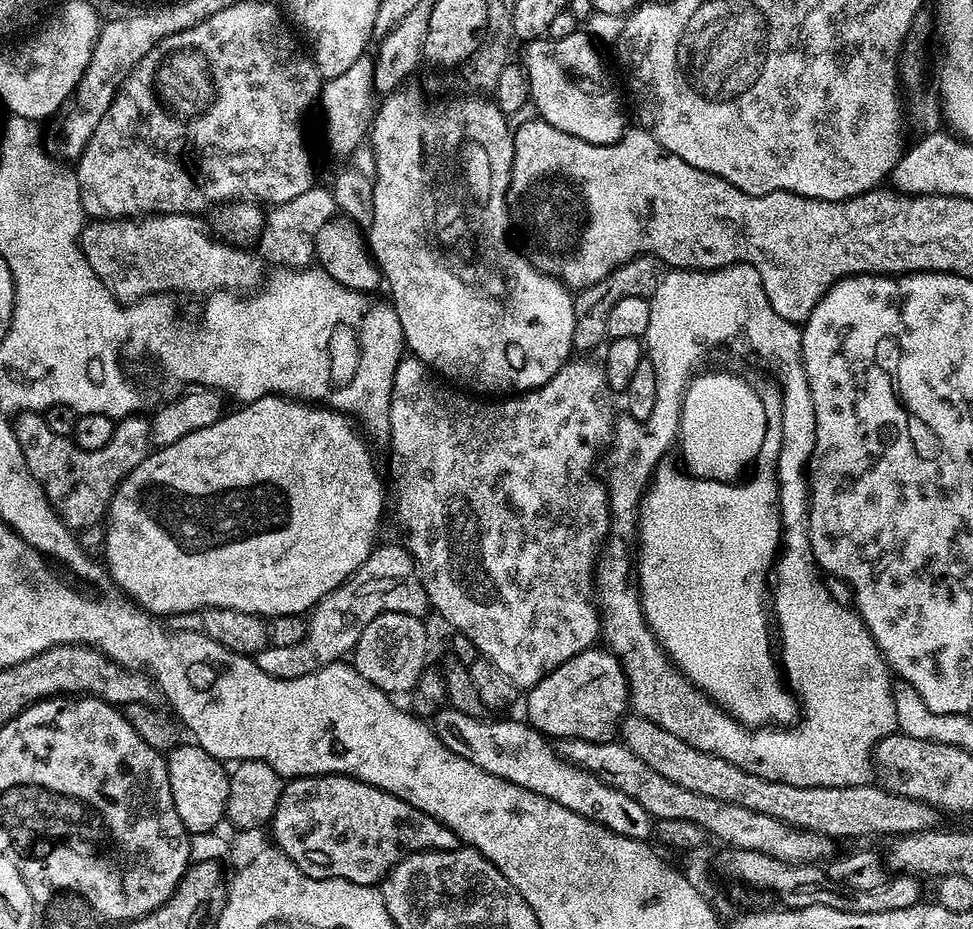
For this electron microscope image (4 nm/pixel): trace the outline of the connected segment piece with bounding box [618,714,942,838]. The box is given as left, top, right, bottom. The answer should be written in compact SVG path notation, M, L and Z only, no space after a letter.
M625 715L618 729L618 740L631 752L638 754L646 766L658 770L658 774L664 778L670 778L670 782L678 782L678 786L694 790L694 794L706 794L706 798L718 798L727 804L746 806L746 810L778 818L793 828L821 832L824 836L895 838L908 836L912 832L933 831L939 825L936 823L942 819L941 813L926 802L899 796L883 786L875 788L872 782L845 788L807 788L758 778L758 774L742 770L742 766L734 766L734 762L726 762L726 758L718 758L718 754L698 750L682 742L682 738L674 738L670 730L662 730L662 726L644 716Z

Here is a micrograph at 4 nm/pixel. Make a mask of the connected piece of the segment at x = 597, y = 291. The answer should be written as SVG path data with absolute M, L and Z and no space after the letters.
M641 254L618 266L613 272L608 272L606 278L594 282L589 288L579 289L572 302L574 306L573 349L580 354L588 354L584 352L592 352L596 347L599 349L608 336L606 318L610 318L610 310L614 310L614 306L617 302L622 302L622 298L650 298L665 271L665 265L661 264L657 256Z

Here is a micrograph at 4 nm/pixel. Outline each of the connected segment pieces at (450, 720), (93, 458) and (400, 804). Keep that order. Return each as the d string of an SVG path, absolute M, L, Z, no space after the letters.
M445 706L431 717L430 727L445 746L454 750L454 754L474 762L478 770L486 770L486 774L494 774L494 778L514 782L514 786L522 786L542 798L550 798L574 814L600 824L619 836L641 842L653 839L653 817L638 802L634 802L630 794L622 794L622 790L605 782L597 773L564 760L544 734L523 719L488 719L467 716L462 714L462 710Z
M21 412L15 417L16 437L22 446L22 455L26 458L28 472L34 474L34 478L40 483L41 490L44 491L44 496L48 499L48 505L59 514L66 527L79 530L101 523L105 519L108 503L112 500L116 487L147 458L152 444L152 425L147 419L143 420L142 417L136 415L129 414L123 417L117 423L110 442L106 442L102 450L89 452L82 450L69 437L54 434L54 430L46 426L41 413Z
M329 774L326 776L297 776L289 779L284 785L284 791L280 794L280 801L276 807L276 813L272 815L270 821L270 829L272 828L272 836L275 847L286 853L295 864L302 869L308 876L317 878L331 878L334 880L349 880L355 884L379 885L384 877L391 872L399 860L406 859L413 852L452 852L456 848L461 847L462 841L454 834L454 830L450 830L442 822L438 822L430 814L426 814L422 810L418 810L414 806L410 806L402 798L398 798L392 792L387 792L381 788L375 788L373 784L368 784L365 780L356 780L347 774Z

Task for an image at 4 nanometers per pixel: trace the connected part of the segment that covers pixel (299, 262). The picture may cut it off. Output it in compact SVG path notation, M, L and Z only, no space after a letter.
M320 184L313 185L310 190L298 194L297 198L275 205L265 215L264 228L257 240L256 250L259 250L266 261L276 264L272 266L290 270L309 267L316 256L316 239L319 232L337 212L333 191L320 187Z

